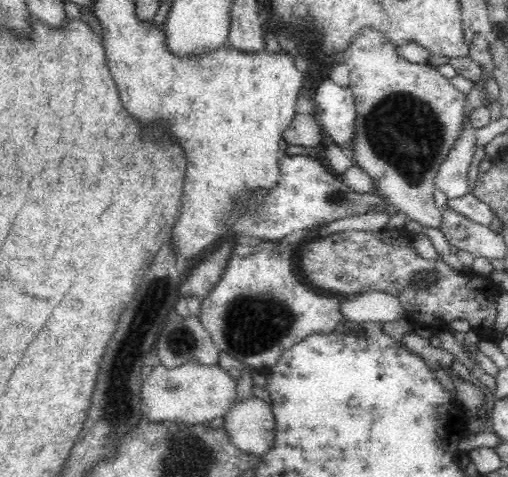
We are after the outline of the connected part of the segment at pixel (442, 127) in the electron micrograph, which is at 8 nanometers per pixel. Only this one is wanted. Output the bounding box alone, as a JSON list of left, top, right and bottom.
[341,29,466,231]

